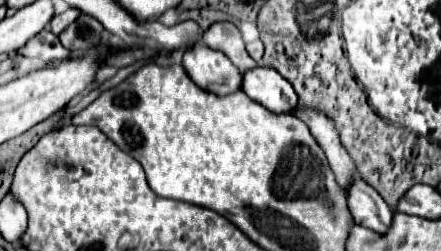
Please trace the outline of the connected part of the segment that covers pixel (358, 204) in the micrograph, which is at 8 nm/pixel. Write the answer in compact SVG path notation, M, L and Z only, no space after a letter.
M353 179L347 185L347 205L357 225L375 229L377 233L385 233L391 225L393 211L363 179Z

